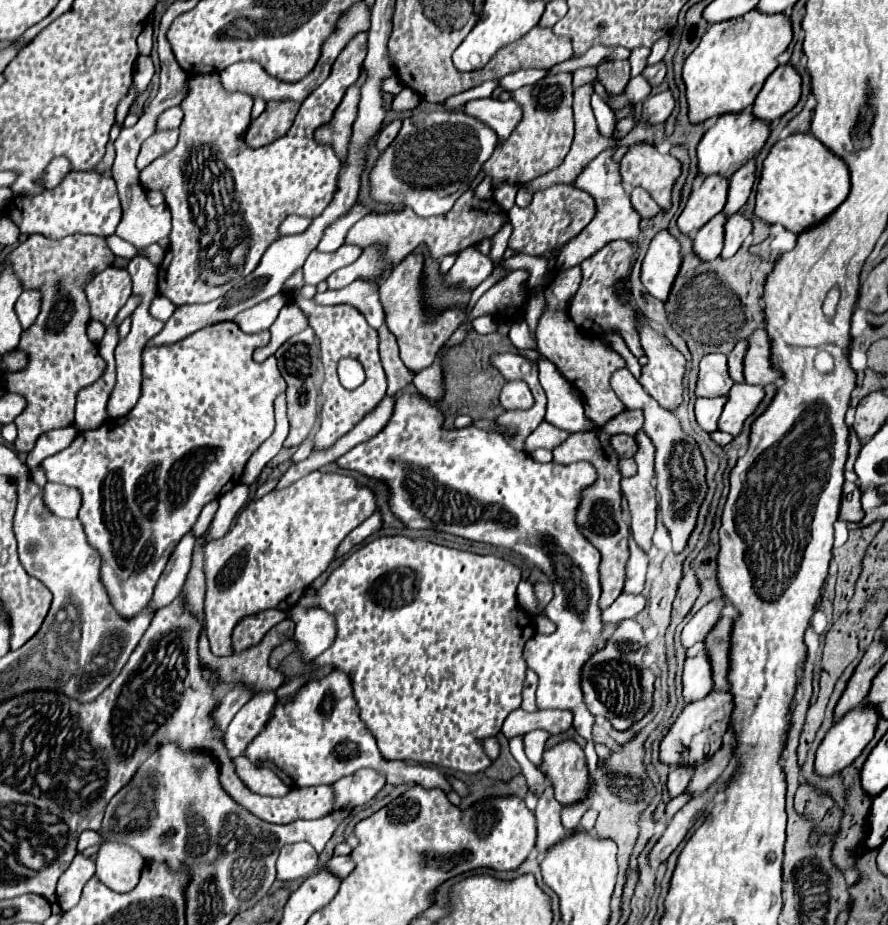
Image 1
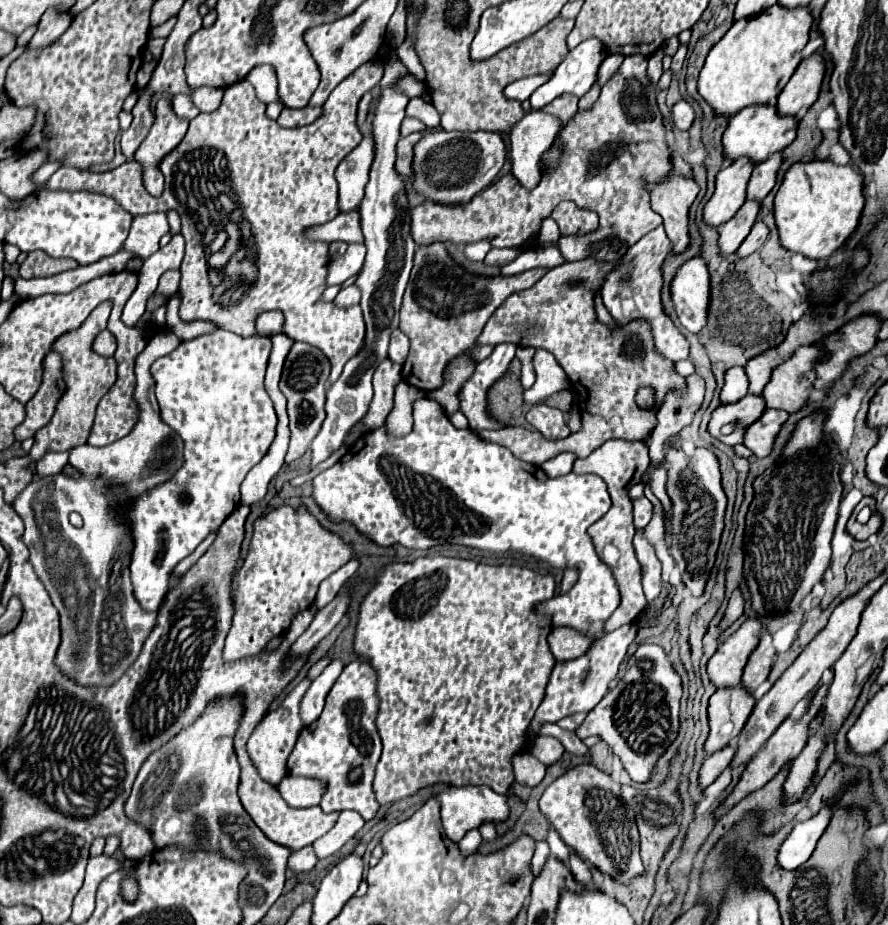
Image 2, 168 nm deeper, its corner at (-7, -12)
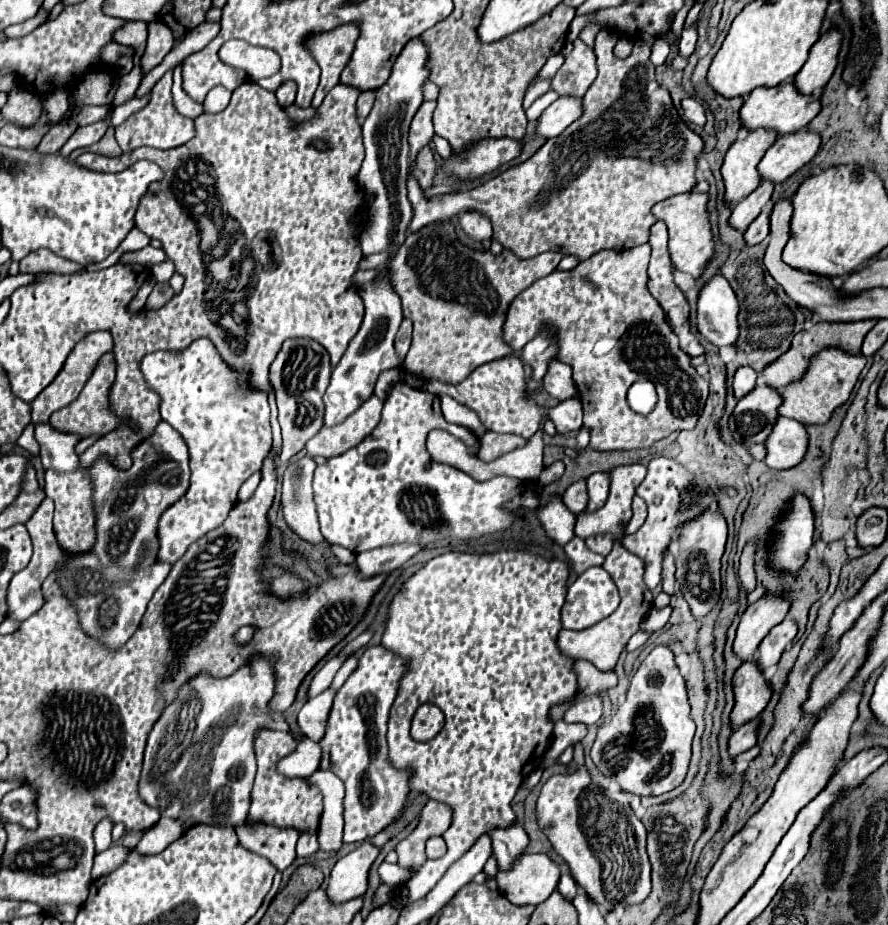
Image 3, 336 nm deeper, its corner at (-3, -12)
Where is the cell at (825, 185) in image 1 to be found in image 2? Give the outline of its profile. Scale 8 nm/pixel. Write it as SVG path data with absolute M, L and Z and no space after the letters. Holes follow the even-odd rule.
M831 160L793 164L775 196L775 222L781 246L811 260L829 258L857 230L863 206L863 176L851 166L839 166Z

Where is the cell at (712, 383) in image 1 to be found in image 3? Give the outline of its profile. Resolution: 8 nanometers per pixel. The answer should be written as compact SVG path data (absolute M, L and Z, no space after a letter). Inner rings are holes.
M747 366L739 368L733 376L733 394L735 394L735 398L737 400L743 398L747 392L751 392L755 388L755 384L757 384L757 372L753 368L747 368Z

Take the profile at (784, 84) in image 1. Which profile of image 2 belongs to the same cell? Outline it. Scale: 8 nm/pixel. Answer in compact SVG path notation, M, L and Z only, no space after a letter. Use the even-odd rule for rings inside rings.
M815 52L809 58L805 58L777 98L779 112L795 116L799 114L799 110L803 114L807 108L811 108L811 104L819 96L823 76L825 76L823 56Z

